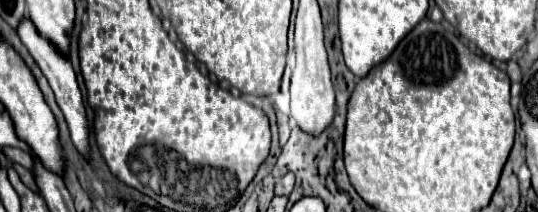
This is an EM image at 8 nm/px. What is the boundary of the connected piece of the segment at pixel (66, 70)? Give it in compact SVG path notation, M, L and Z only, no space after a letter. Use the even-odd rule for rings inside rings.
M28 16L22 18L22 22L18 24L16 28L22 44L28 48L28 52L32 54L32 58L36 60L36 64L40 66L42 74L48 78L52 90L54 90L54 96L56 96L56 102L60 106L60 110L64 112L64 118L68 122L68 128L70 128L70 134L72 134L72 142L74 146L84 154L88 156L88 128L86 128L86 112L84 112L84 104L82 104L82 94L80 94L80 88L78 88L78 82L76 82L76 74L72 70L72 64L68 58L62 58L62 54L58 54L58 50L54 50L50 46L50 42L46 42L46 38L42 38L42 34L38 34L30 22Z

